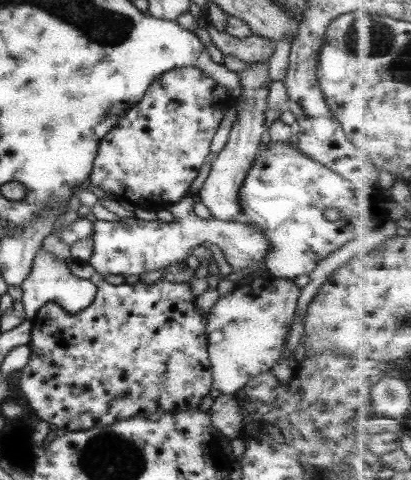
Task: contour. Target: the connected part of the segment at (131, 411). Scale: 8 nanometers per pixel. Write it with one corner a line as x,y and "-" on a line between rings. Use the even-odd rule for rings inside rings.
69,259
67,266
72,275
95,285
95,296
88,307
76,314
68,314
56,303
49,302
34,315
28,363
18,371
16,381
31,415
54,425
59,432
84,431
93,425
110,425
140,413
176,412
198,407
211,388
205,331
208,313
198,311
196,297
190,293
188,283
159,279
152,284
138,281
112,285
106,283
88,261

